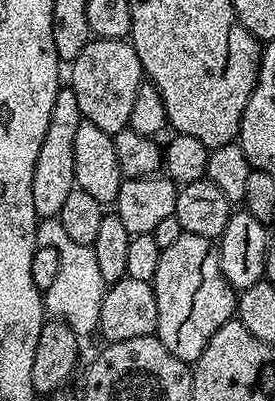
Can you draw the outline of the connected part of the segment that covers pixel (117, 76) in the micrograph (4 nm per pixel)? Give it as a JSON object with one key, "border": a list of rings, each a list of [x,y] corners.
{"border":[[[94,37],[83,48],[82,54],[73,63],[69,74],[75,100],[79,100],[79,112],[82,119],[95,128],[103,128],[108,134],[118,134],[126,129],[131,120],[131,112],[136,94],[143,81],[143,71],[139,52],[135,52],[132,41],[124,38]]]}

